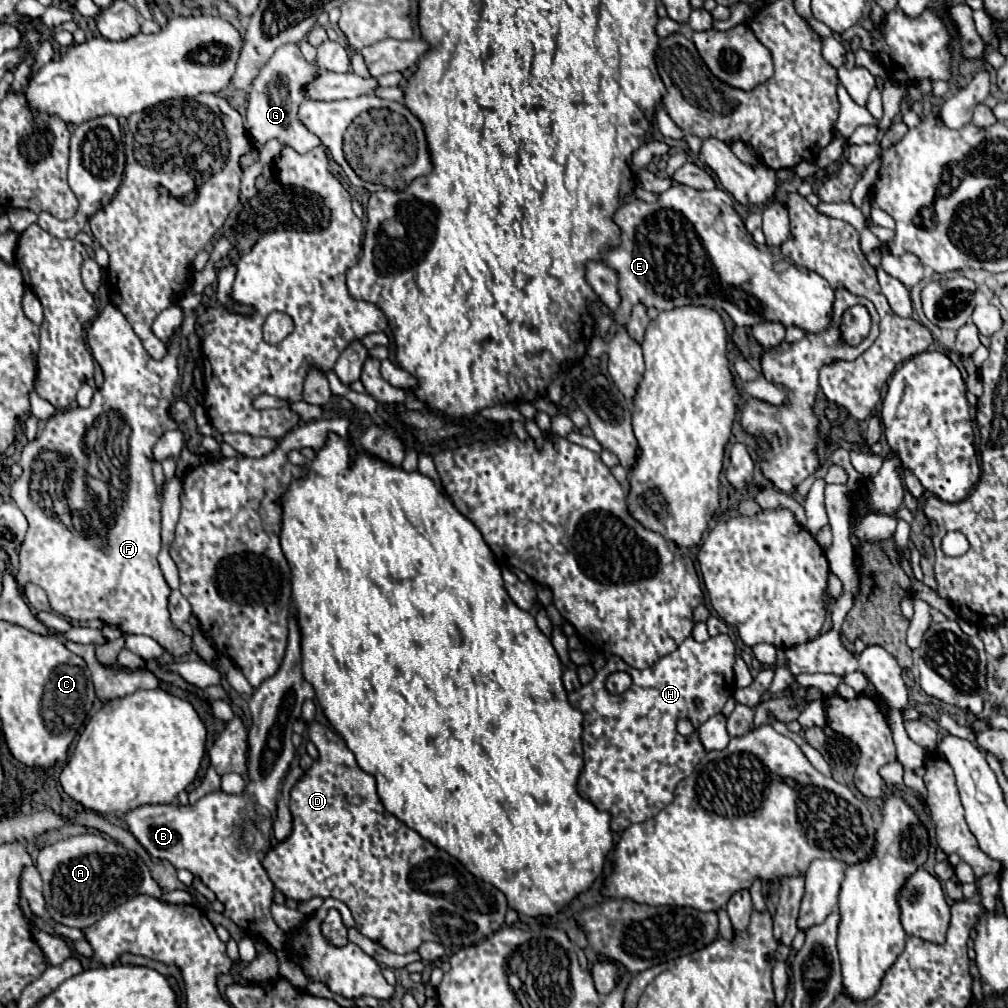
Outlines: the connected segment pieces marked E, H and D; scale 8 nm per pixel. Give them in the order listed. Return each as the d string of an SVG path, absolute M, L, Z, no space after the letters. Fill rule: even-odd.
M673 184L655 202L627 200L615 214L613 222L621 230L621 242L609 248L605 264L619 276L621 302L613 314L617 326L625 326L631 306L643 302L657 310L673 310L679 306L707 306L713 310L725 310L737 326L753 326L759 322L781 322L783 326L799 326L807 332L823 332L831 322L833 288L825 278L807 268L787 264L785 270L777 270L777 260L769 246L757 246L751 234L745 230L743 220L733 208L731 196L713 188L701 192L683 184Z
M689 636L675 652L669 656L663 656L657 664L645 670L629 668L619 656L607 656L605 666L597 670L595 678L569 692L569 704L583 714L583 772L579 776L577 790L579 794L595 804L595 808L605 810L611 814L611 830L621 832L631 824L645 822L653 818L665 804L673 800L673 788L679 780L683 780L693 768L699 764L701 756L705 756L705 750L701 748L701 742L697 736L681 736L677 732L677 722L681 718L691 720L693 728L699 728L705 720L719 714L725 706L725 702L735 692L735 644L729 636L721 638L709 638L707 642L697 642L693 636ZM615 672L627 672L633 680L631 688L623 694L611 694L605 688L607 676Z
M313 722L309 726L309 740L315 744L315 748L319 750L319 760L313 762L313 766L309 768L309 772L305 772L305 776L295 784L293 792L291 792L291 814L293 814L293 832L287 840L279 842L277 846L273 846L273 852L265 852L261 864L265 868L265 872L269 874L269 880L273 882L273 886L277 890L281 890L285 894L285 898L291 898L295 902L299 900L311 900L315 896L321 896L321 898L337 898L341 902L345 902L355 918L355 924L357 924L357 930L371 938L373 942L381 944L383 948L395 952L395 954L407 954L407 952L415 952L419 948L421 942L425 940L433 940L433 942L439 942L443 946L469 946L469 944L477 944L481 942L485 936L491 936L493 932L497 932L501 926L503 926L503 920L505 920L505 914L507 914L507 898L505 894L495 888L493 884L489 882L483 882L481 878L473 876L457 858L449 856L445 850L437 848L435 844L431 844L429 840L421 838L415 830L411 830L405 822L401 822L397 816L393 816L391 812L387 812L377 796L377 786L375 786L375 778L365 774L357 762L355 762L355 756L353 752L347 748L345 740L331 728L319 724L319 722Z

